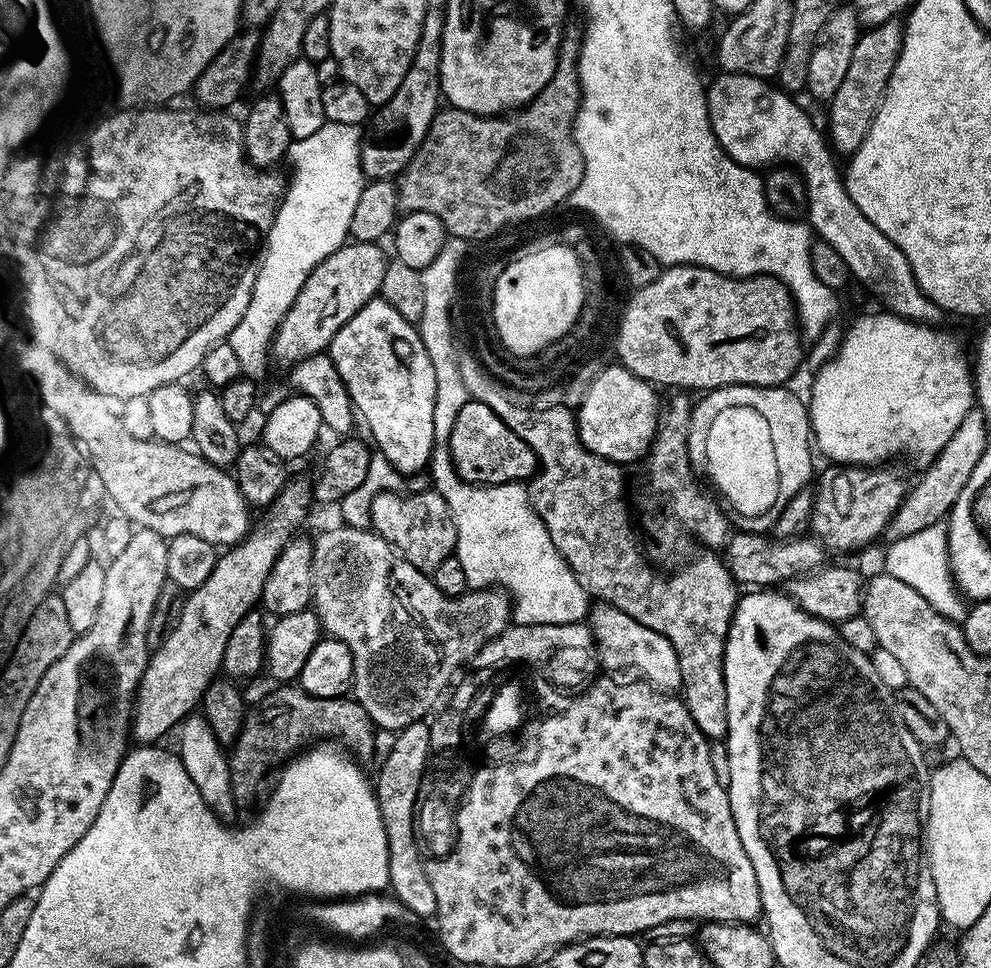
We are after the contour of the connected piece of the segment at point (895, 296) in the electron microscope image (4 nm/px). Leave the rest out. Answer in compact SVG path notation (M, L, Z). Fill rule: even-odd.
M721 71L719 75L720 77L713 84L709 83L706 88L708 117L710 126L714 130L714 138L718 138L726 155L734 158L734 162L753 170L760 170L765 166L795 168L800 173L800 177L804 179L804 185L808 191L807 223L819 239L830 242L830 246L838 250L839 256L846 262L851 279L855 283L857 280L880 303L877 305L891 312L893 316L915 320L918 324L939 325L942 309L929 296L925 296L924 291L918 286L914 278L914 270L906 254L902 254L899 246L890 238L886 238L886 234L882 234L882 230L878 230L878 226L874 226L874 222L870 222L870 218L866 218L862 210L858 210L854 198L850 198L845 181L842 179L841 169L839 172L835 162L832 161L834 154L825 133L821 129L820 132L816 129L815 122L804 113L803 106L796 101L799 99L785 92L771 79L762 76L726 71Z

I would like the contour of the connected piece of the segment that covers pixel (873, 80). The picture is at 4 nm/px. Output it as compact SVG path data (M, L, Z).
M899 19L887 20L884 24L877 24L861 31L860 40L854 46L854 55L850 57L850 67L846 70L846 78L842 78L842 86L838 86L838 94L827 105L828 108L828 128L827 137L830 144L837 153L839 151L844 158L851 157L852 153L862 146L866 134L876 117L878 106L884 97L886 86L890 82L890 74L894 74L894 66L898 62L898 54L902 50L904 41L904 29Z

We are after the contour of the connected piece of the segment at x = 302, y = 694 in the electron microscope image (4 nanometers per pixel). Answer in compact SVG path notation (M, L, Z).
M299 686L277 688L280 689L273 696L265 698L264 709L257 716L247 717L244 729L231 749L233 789L258 787L271 768L279 769L307 745L304 743L308 736L341 736L348 743L347 751L360 762L375 754L377 729L356 699L318 698Z

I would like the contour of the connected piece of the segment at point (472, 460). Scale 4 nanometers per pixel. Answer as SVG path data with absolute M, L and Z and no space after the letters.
M468 399L458 412L448 448L456 473L467 484L519 484L531 481L538 471L536 452L481 400Z

